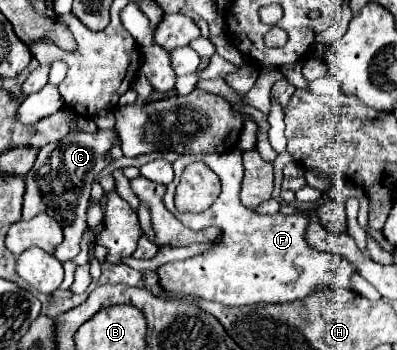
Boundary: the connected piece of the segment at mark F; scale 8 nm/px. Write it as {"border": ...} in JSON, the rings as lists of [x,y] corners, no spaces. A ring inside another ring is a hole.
{"border":[[[227,152],[227,154],[203,154],[203,156],[179,156],[173,162],[175,178],[167,186],[167,192],[163,196],[165,208],[181,220],[187,228],[205,228],[205,226],[219,226],[223,228],[221,242],[217,248],[183,260],[183,262],[171,262],[163,264],[157,274],[159,282],[165,290],[179,290],[187,294],[197,294],[205,300],[213,300],[225,306],[249,306],[249,304],[283,304],[293,302],[309,296],[311,292],[319,288],[339,288],[339,290],[353,290],[351,276],[357,272],[357,268],[339,254],[325,254],[315,252],[309,248],[309,244],[303,240],[303,228],[307,228],[305,216],[261,216],[253,210],[245,208],[239,200],[239,182],[243,180],[243,160],[241,152]],[[191,162],[205,162],[223,182],[223,190],[217,198],[217,202],[207,208],[201,214],[181,214],[177,212],[173,204],[175,186],[179,184],[179,176],[185,166]]]}

